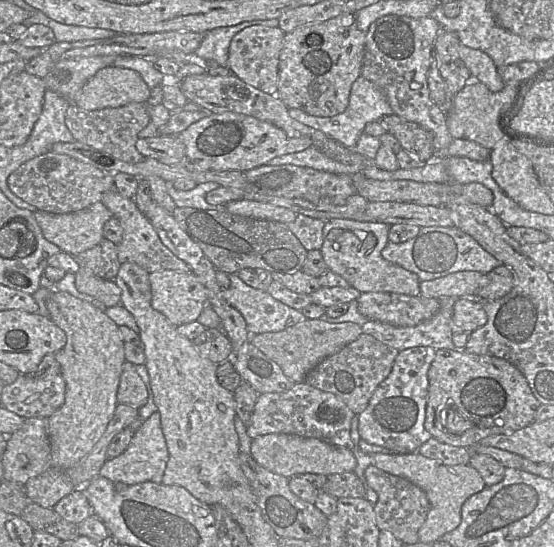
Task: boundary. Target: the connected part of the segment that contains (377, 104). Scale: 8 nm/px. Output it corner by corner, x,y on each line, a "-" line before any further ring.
361,75
352,84
347,108
338,115
317,117
309,115
299,109
289,108
289,115
294,120
322,131
327,136
351,149
354,149
360,135
364,133
364,128
368,123
381,120
383,117
391,114
393,114
393,111
383,92

